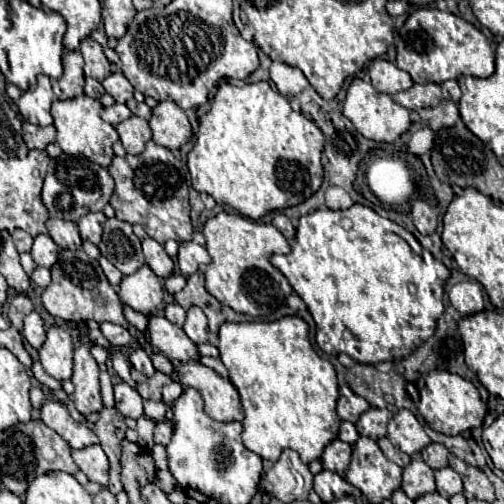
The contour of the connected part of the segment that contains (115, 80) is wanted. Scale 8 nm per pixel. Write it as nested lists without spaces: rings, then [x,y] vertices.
[[[121,72],[109,74],[101,84],[103,84],[105,92],[115,98],[115,102],[127,102],[133,98],[133,86]]]

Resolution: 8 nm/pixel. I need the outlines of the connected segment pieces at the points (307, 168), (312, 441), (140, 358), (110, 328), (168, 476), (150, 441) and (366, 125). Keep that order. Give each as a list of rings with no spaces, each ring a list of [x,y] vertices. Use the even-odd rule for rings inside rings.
[[[223,82],[211,102],[211,110],[199,124],[199,136],[193,150],[187,154],[191,186],[215,198],[217,204],[227,204],[251,220],[263,218],[267,212],[283,210],[311,198],[323,182],[323,134],[317,124],[295,112],[289,100],[273,90],[267,82],[233,86]]]
[[[285,316],[277,322],[225,322],[219,328],[219,352],[229,376],[241,396],[241,406],[245,412],[243,418],[243,444],[259,454],[263,460],[275,462],[283,450],[295,450],[299,458],[309,464],[319,460],[325,446],[337,438],[339,432],[339,416],[335,412],[335,404],[339,398],[339,386],[335,368],[331,362],[321,360],[313,350],[309,336],[309,328],[303,318]]]
[[[137,348],[137,350],[131,354],[129,362],[131,362],[131,366],[133,366],[135,370],[139,370],[139,372],[145,374],[145,376],[153,376],[153,374],[155,374],[155,368],[153,368],[153,364],[151,364],[151,358],[149,358],[149,354],[147,354],[143,348]]]
[[[103,322],[101,324],[101,332],[103,332],[103,336],[111,342],[111,344],[115,344],[115,346],[127,346],[129,342],[131,342],[131,338],[133,338],[133,334],[129,332],[129,328],[125,328],[125,326],[117,326],[117,324],[111,324],[111,322]]]
[[[159,470],[157,472],[157,478],[155,478],[155,484],[163,490],[163,492],[173,492],[175,490],[175,478],[169,470]]]
[[[145,415],[136,421],[136,430],[138,433],[138,444],[141,448],[150,450],[154,445],[154,427],[155,424]]]
[[[353,78],[347,88],[347,96],[343,102],[343,114],[353,122],[353,126],[369,140],[377,142],[395,142],[401,134],[409,130],[409,110],[395,104],[389,94],[377,92],[367,78]]]

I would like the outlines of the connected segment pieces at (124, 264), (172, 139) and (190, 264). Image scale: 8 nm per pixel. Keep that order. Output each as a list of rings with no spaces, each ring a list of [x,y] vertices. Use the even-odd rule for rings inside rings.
[[[107,218],[103,224],[103,240],[97,244],[101,256],[105,256],[121,274],[133,274],[143,264],[143,252],[141,252],[141,240],[133,234],[131,224]]]
[[[165,100],[153,108],[153,116],[149,120],[153,142],[165,146],[169,150],[181,148],[191,138],[191,124],[187,114],[175,106],[175,102]]]
[[[191,240],[179,244],[179,268],[181,268],[183,276],[195,274],[197,270],[207,266],[209,262],[211,262],[211,256],[205,250],[205,246],[199,246]]]

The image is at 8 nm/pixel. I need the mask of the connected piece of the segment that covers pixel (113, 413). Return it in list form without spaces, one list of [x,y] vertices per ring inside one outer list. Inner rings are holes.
[[[103,406],[99,410],[99,420],[95,422],[93,426],[93,432],[99,436],[101,440],[101,446],[111,462],[111,470],[109,470],[109,490],[113,494],[119,494],[123,490],[123,484],[119,480],[119,474],[121,474],[121,466],[119,466],[119,460],[121,460],[121,440],[125,440],[125,432],[127,432],[127,424],[121,416],[121,412],[111,406]]]

